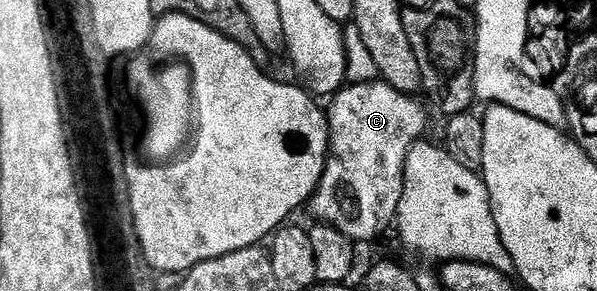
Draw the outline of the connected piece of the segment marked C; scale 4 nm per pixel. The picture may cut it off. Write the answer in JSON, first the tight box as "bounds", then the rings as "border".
{"bounds":[310,80,428,244],"border":[[[382,80],[345,85],[331,99],[332,107],[326,110],[328,163],[310,199],[317,223],[338,228],[353,244],[372,242],[395,223],[406,156],[428,126],[428,114],[416,101],[420,100],[390,88]]]}

